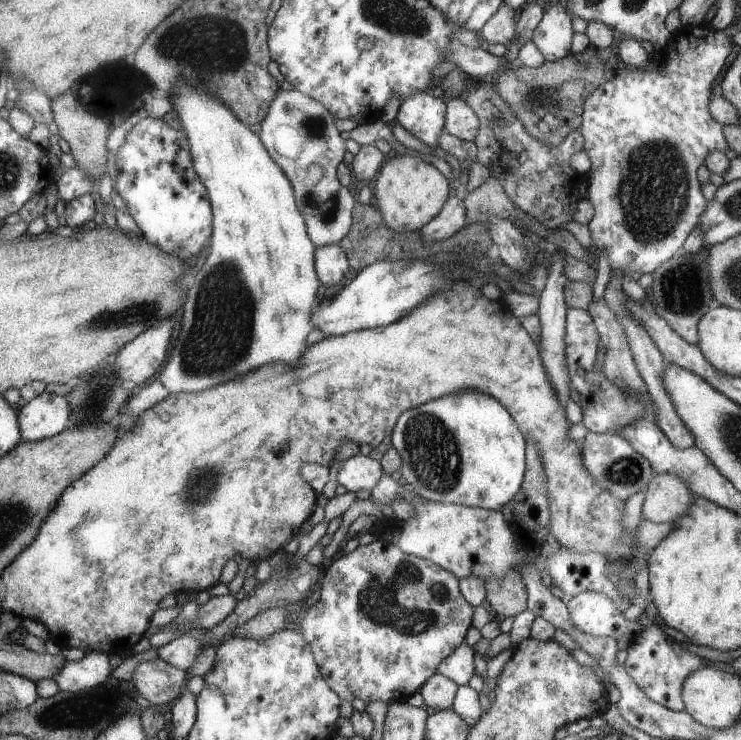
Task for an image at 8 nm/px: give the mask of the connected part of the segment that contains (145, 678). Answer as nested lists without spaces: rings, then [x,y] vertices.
[[[158,659],[135,666],[132,681],[152,705],[170,706],[184,691],[188,672]]]

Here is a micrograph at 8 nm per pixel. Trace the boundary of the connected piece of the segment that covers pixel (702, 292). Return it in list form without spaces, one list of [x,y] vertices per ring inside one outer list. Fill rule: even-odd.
[[[705,244],[705,248],[697,255],[679,257],[676,254],[662,263],[652,273],[652,296],[654,296],[656,312],[686,342],[693,345],[696,345],[699,341],[697,329],[699,320],[715,305],[706,264],[706,259],[711,248],[712,246]]]

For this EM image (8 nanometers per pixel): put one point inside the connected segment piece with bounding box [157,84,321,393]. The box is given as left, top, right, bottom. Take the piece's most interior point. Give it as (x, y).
(262, 250)

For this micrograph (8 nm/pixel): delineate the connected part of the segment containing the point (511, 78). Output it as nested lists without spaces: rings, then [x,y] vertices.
[[[618,39],[608,48],[601,49],[592,44],[586,50],[579,53],[568,53],[560,60],[550,62],[545,61],[539,67],[529,67],[518,64],[513,71],[500,72],[494,78],[498,92],[512,105],[517,117],[524,122],[525,129],[531,137],[544,143],[545,145],[560,144],[568,138],[570,132],[576,131],[581,127],[584,120],[585,100],[597,90],[601,84],[613,78],[618,68]]]

